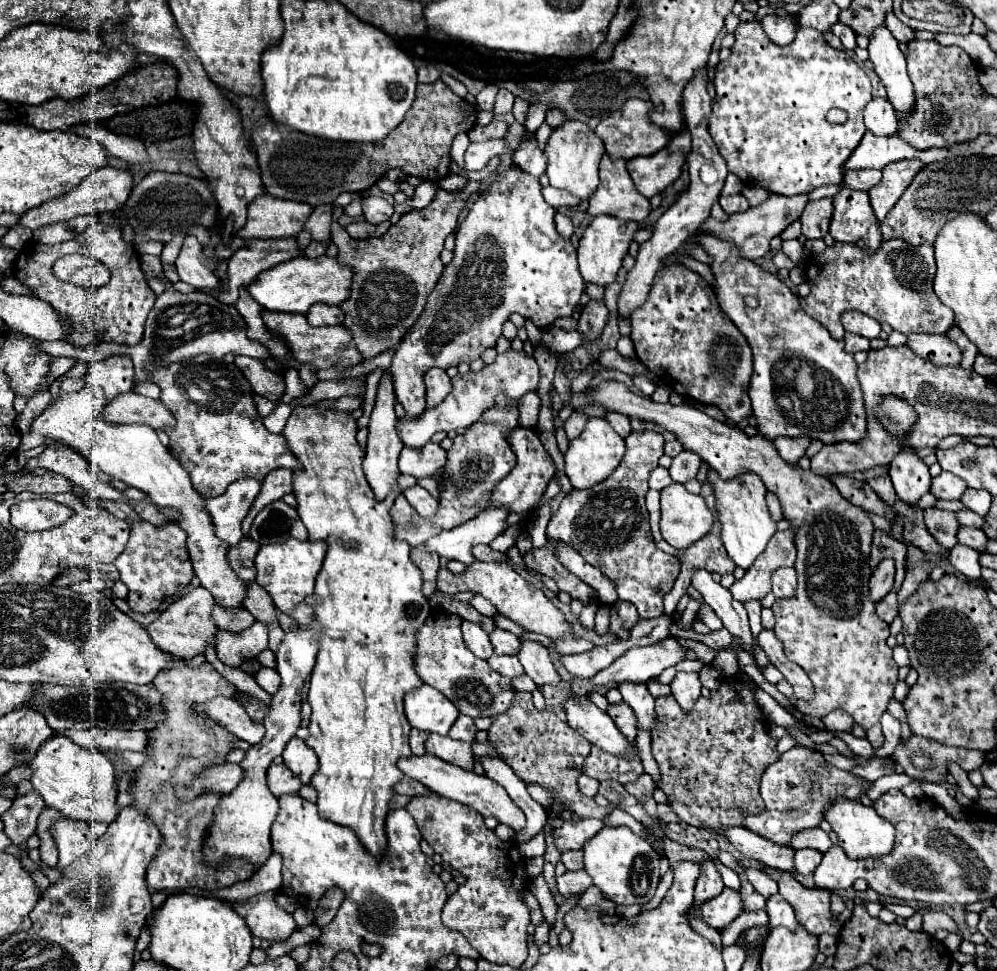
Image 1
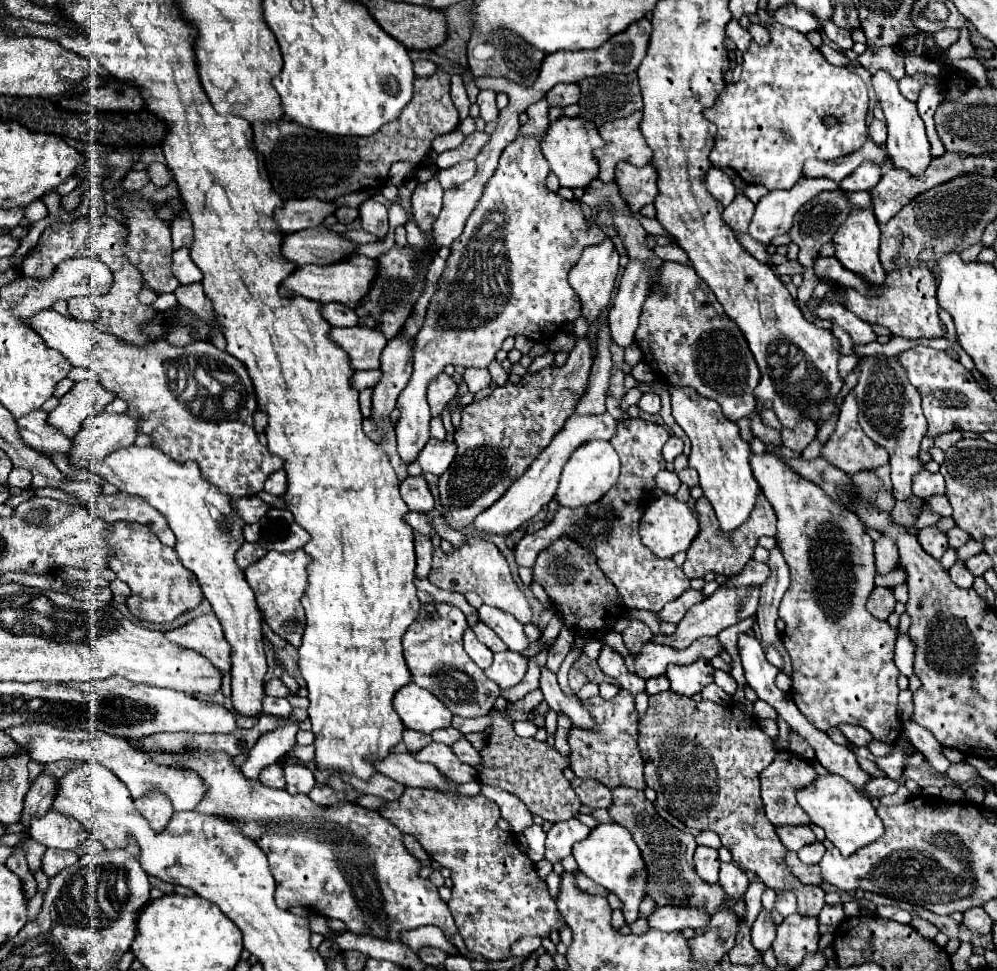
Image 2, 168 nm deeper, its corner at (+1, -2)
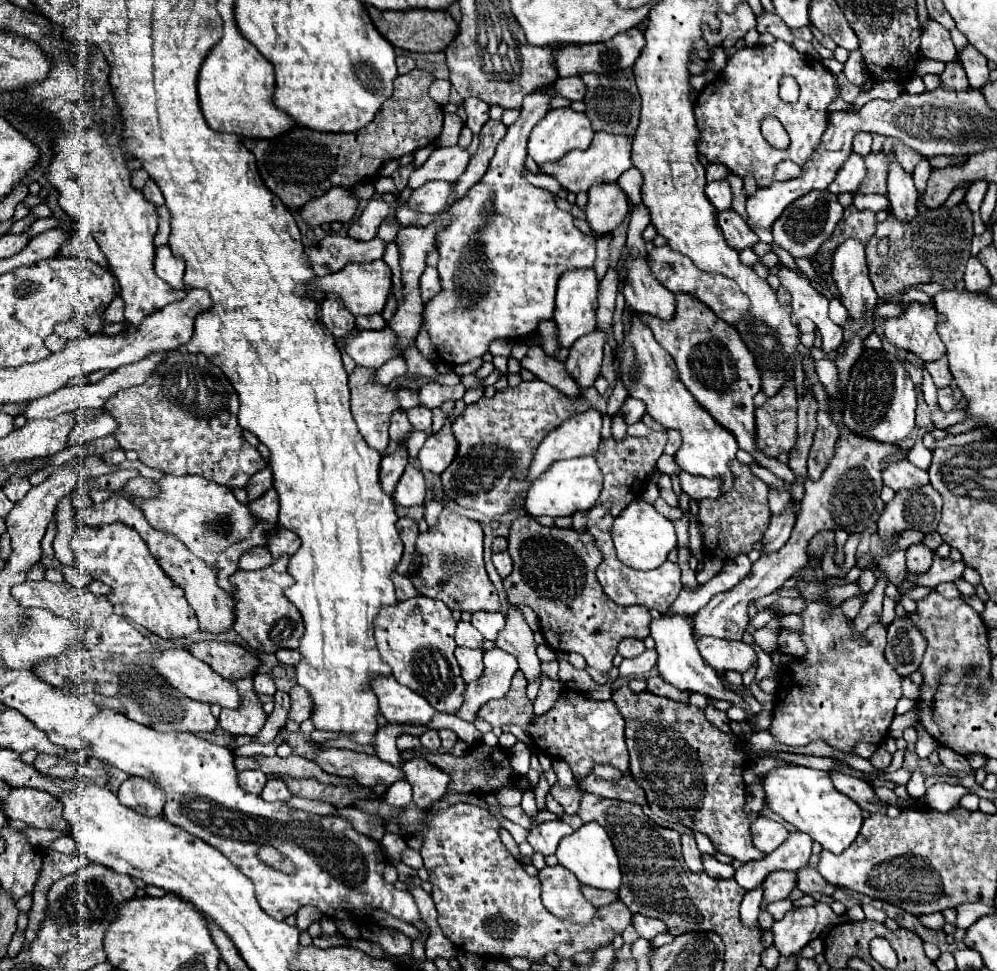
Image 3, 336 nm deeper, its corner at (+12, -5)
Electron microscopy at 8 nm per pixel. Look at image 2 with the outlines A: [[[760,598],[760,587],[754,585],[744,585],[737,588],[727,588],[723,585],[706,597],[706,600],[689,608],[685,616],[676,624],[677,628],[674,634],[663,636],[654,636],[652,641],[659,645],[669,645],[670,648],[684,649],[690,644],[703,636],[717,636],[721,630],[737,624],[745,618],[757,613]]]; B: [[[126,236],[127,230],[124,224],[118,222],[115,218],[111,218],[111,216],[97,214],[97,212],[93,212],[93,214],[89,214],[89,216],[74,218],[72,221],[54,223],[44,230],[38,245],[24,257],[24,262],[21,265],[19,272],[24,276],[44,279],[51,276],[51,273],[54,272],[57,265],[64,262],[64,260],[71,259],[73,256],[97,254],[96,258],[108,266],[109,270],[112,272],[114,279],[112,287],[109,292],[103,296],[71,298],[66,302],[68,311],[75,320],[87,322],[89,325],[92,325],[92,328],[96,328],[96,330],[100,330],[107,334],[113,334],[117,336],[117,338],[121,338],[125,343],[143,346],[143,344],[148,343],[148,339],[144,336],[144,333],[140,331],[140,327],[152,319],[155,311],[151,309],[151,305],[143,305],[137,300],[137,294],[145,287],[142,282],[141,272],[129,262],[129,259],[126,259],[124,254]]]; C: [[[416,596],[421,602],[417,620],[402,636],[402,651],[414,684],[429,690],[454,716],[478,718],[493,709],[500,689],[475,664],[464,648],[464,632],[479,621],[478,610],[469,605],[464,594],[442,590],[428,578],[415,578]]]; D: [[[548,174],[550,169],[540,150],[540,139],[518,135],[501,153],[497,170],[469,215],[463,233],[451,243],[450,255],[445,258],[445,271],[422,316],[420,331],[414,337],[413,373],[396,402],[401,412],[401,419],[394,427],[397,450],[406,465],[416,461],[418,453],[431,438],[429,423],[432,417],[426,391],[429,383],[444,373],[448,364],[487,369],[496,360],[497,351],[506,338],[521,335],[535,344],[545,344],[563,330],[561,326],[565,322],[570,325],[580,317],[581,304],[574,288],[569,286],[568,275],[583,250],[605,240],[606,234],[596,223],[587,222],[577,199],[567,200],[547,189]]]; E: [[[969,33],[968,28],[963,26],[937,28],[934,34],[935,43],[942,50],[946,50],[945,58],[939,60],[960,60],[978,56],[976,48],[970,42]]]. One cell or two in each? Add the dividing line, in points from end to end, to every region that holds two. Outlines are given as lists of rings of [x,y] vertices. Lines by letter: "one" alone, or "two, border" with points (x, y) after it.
A: one
B: one
C: two, border (422, 605), (427, 602), (451, 603), (464, 615), (469, 626)
D: one
E: two, border (959, 28), (958, 37), (945, 49)

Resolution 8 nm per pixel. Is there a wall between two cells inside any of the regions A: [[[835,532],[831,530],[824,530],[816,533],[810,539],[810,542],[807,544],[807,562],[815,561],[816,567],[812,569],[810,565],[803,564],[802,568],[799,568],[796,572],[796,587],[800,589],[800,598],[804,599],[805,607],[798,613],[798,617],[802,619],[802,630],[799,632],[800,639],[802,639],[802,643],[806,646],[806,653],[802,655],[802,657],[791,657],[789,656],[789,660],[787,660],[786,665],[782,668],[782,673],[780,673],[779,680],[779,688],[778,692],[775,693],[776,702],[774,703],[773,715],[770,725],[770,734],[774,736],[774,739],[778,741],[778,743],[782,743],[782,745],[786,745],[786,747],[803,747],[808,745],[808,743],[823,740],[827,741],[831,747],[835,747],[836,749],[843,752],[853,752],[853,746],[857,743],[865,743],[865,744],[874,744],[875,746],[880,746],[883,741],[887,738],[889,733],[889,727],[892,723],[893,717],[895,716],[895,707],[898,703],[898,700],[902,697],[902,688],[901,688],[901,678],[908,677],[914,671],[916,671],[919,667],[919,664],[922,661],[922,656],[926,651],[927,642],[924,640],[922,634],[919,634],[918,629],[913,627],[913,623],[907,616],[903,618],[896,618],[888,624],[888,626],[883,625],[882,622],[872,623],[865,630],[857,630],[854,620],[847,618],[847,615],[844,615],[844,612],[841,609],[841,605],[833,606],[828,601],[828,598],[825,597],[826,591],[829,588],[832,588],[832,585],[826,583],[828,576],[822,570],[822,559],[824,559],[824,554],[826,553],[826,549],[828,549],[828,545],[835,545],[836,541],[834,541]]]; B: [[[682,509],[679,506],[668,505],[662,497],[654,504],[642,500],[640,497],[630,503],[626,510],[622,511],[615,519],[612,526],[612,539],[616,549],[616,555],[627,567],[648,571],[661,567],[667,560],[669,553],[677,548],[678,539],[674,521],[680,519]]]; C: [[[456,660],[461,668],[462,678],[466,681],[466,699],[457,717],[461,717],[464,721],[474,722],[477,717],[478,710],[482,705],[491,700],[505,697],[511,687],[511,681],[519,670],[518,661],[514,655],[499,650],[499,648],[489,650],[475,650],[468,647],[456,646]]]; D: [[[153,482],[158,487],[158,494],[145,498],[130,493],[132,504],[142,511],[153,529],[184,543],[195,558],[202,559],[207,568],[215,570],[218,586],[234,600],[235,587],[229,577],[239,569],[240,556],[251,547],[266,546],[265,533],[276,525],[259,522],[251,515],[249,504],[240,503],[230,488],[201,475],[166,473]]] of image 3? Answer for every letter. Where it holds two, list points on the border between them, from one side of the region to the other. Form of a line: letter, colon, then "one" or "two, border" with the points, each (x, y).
A: two, border (887, 626), (884, 657), (901, 677)
B: two, border (654, 504), (653, 506), (661, 514), (673, 522)
C: two, border (483, 650), (482, 674), (467, 684)
D: one

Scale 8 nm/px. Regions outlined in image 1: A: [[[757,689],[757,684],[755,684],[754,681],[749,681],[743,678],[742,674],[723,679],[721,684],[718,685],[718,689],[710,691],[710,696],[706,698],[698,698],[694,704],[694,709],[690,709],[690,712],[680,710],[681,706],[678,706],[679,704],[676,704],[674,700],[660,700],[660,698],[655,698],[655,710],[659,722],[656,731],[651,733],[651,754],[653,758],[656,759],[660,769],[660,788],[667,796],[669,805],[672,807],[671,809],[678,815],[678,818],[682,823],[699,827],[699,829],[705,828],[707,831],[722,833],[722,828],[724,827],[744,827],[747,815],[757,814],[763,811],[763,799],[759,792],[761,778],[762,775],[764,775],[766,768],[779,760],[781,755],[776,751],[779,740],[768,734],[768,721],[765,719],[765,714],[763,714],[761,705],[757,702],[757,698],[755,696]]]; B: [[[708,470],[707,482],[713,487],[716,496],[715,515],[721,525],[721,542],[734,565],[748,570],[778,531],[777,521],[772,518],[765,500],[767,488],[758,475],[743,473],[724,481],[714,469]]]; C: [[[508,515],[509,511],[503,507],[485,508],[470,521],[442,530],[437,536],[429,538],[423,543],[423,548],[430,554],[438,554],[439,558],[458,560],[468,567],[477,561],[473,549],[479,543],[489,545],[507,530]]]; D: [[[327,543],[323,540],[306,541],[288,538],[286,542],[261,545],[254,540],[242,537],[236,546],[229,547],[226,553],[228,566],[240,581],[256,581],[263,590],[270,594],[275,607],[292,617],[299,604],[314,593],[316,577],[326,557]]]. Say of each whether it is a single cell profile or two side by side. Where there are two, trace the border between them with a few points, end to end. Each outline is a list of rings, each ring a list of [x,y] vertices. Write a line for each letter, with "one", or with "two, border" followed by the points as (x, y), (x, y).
A: one
B: one
C: one
D: two, border (260, 544), (253, 560), (256, 571), (254, 575), (255, 580)

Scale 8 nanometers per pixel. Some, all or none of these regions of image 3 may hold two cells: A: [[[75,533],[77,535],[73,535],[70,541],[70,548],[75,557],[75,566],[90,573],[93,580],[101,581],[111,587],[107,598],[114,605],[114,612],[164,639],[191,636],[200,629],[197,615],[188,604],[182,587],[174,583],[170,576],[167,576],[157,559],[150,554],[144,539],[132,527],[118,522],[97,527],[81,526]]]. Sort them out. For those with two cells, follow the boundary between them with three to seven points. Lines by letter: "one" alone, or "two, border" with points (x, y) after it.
A: one

